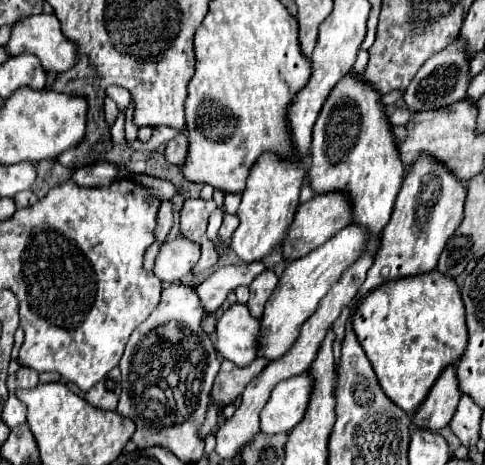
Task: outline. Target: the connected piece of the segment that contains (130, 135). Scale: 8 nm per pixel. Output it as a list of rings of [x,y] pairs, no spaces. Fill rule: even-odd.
[[[131,99],[131,102],[128,106],[127,112],[126,112],[126,124],[125,124],[125,140],[128,144],[132,144],[135,142],[138,134],[138,127],[134,125],[132,121],[132,116],[134,112],[134,100]]]

